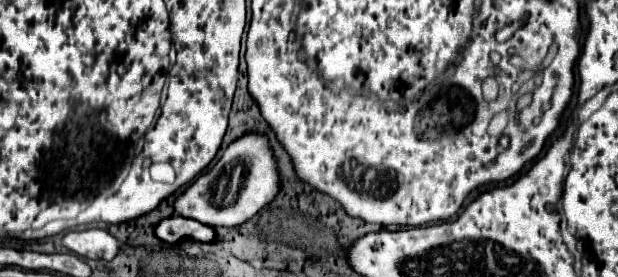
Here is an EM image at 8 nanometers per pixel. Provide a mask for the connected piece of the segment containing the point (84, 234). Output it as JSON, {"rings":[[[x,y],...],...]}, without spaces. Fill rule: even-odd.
{"rings":[[[86,229],[70,231],[64,235],[62,243],[76,255],[86,259],[104,259],[112,261],[118,253],[118,241],[104,229]]]}

